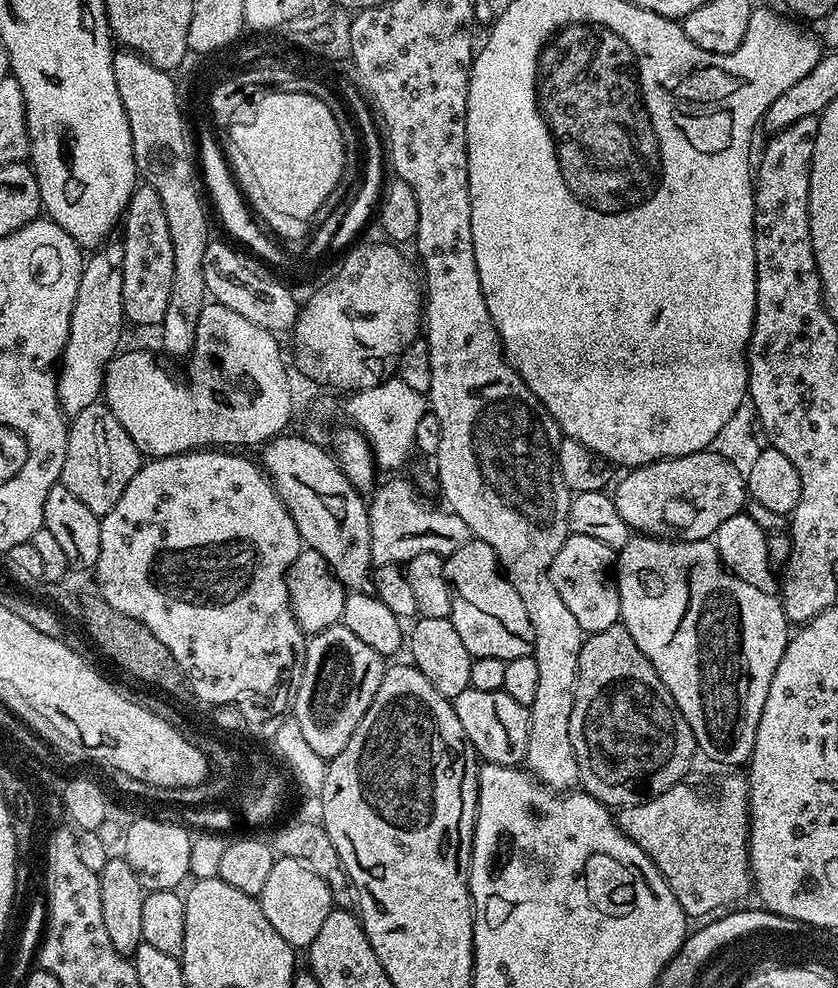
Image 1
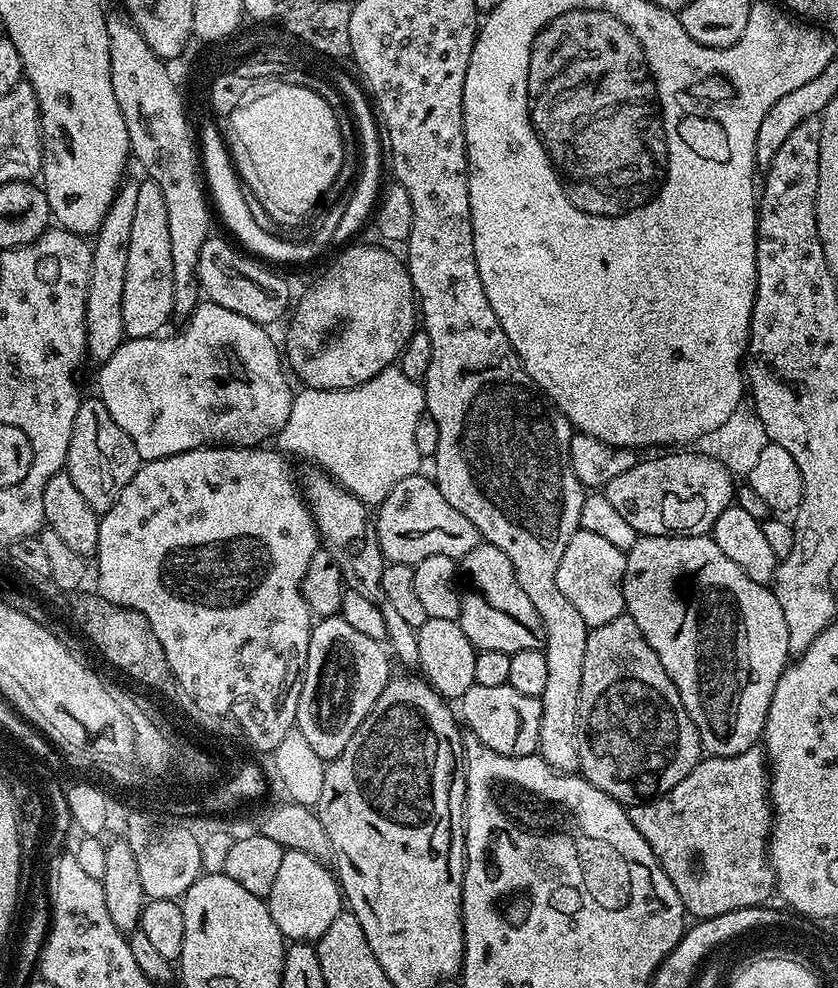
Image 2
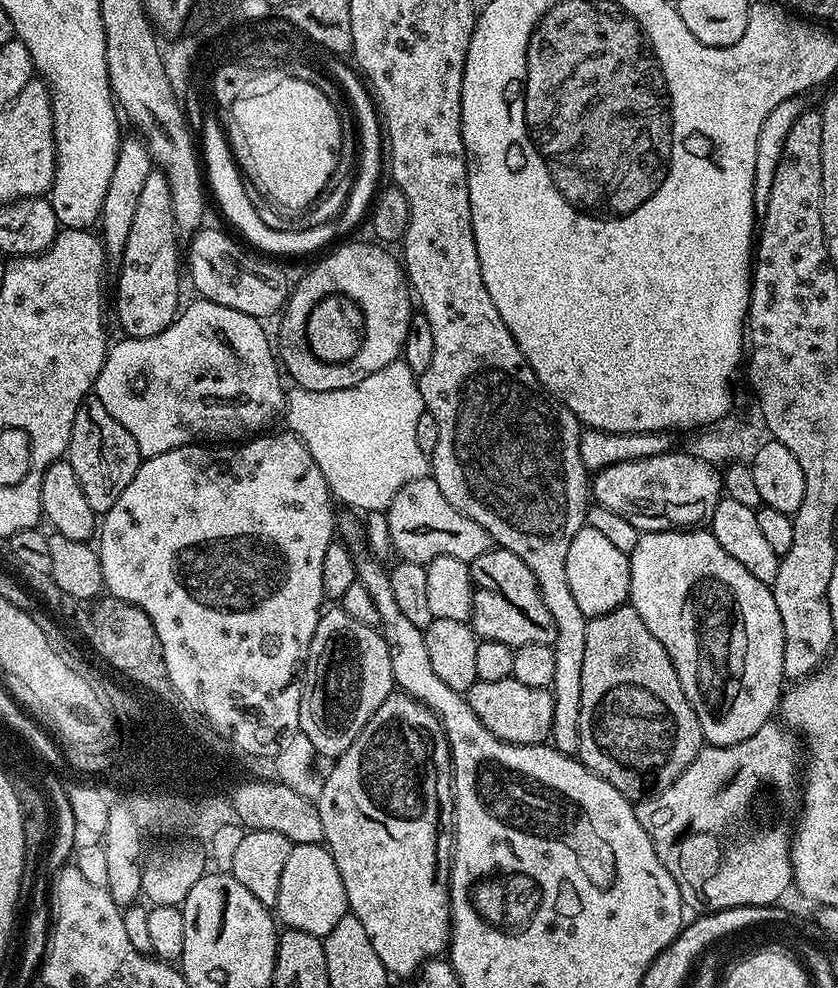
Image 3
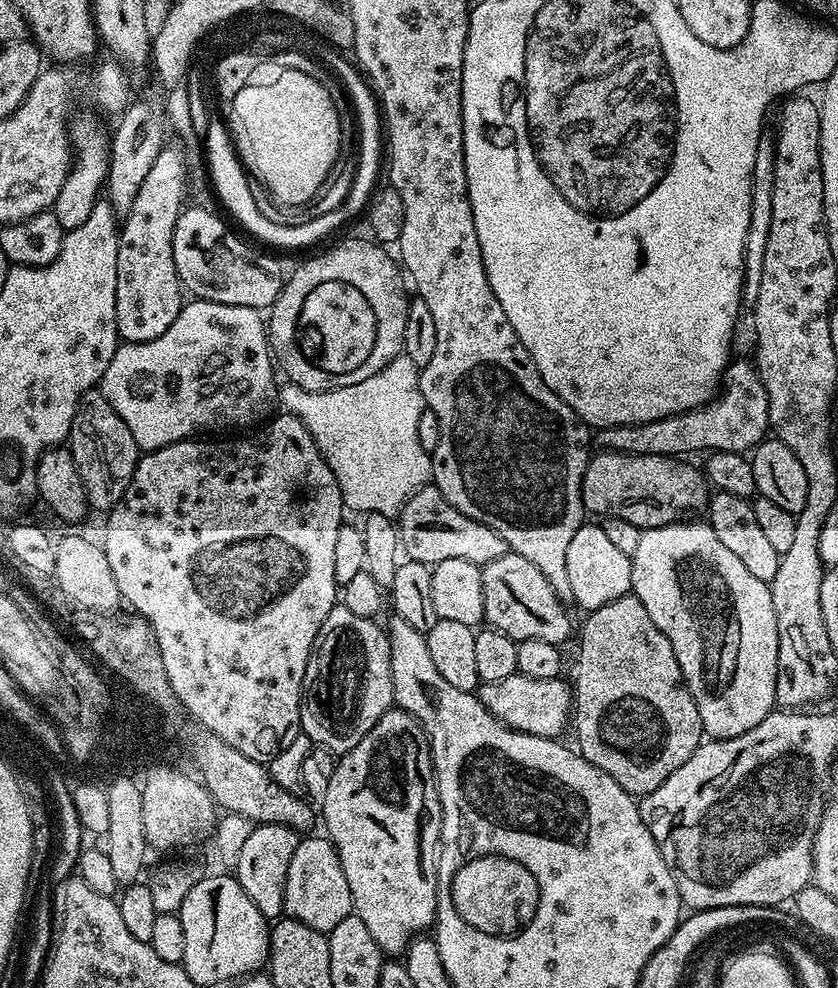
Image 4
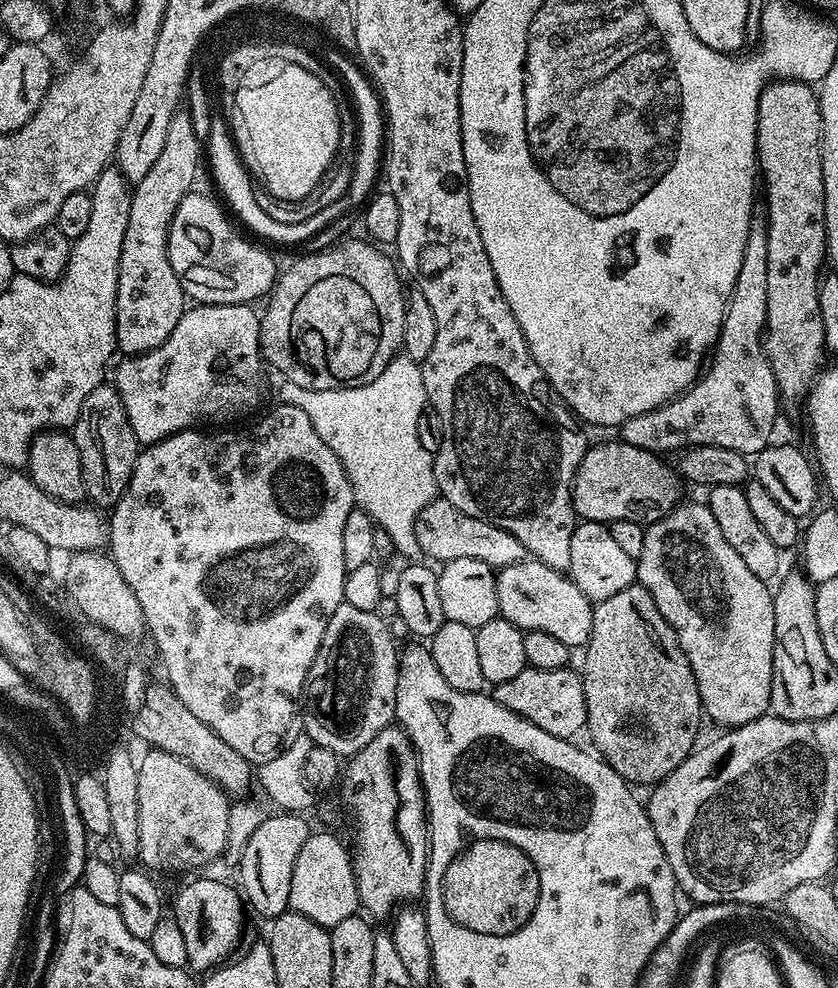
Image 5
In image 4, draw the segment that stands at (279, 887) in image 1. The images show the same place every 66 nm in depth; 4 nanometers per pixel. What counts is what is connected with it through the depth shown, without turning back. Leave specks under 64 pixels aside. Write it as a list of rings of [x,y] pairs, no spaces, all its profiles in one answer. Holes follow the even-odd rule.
[[[312,835],[301,839],[298,850],[294,850],[294,858],[290,858],[290,870],[286,870],[284,916],[306,922],[306,926],[327,934],[342,922],[342,918],[353,915],[352,899],[346,874],[342,874],[342,862],[332,841],[323,835]]]

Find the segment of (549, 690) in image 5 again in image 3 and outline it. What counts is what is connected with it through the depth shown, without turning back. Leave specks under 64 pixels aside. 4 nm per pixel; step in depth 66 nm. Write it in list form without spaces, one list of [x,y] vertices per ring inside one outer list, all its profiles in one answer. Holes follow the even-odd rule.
[[[513,676],[502,682],[476,680],[466,693],[470,710],[478,714],[478,722],[508,744],[542,744],[551,737],[554,722],[554,698],[547,688],[535,688],[518,682]]]

